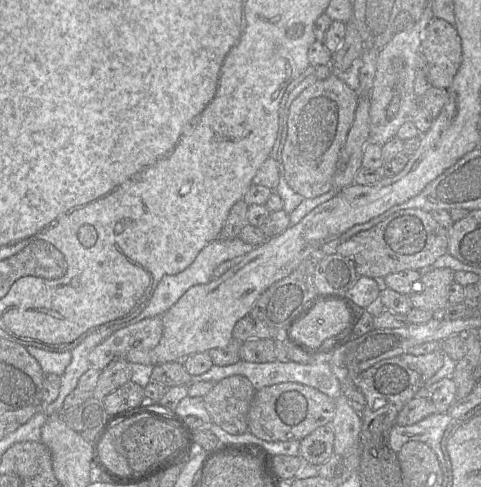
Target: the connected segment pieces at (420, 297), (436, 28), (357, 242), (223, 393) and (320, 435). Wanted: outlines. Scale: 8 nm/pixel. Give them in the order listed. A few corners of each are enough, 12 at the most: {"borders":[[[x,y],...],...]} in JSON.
{"borders":[[[450,268],[423,274],[408,295],[412,307],[433,313],[448,305]],[[432,18],[422,35],[432,86],[448,89],[462,62],[455,25]],[[399,210],[338,244],[359,276],[381,281],[448,253],[430,212]],[[243,375],[220,380],[203,397],[212,423],[248,431],[255,392]],[[326,424],[300,441],[298,456],[322,465],[333,453]]]}

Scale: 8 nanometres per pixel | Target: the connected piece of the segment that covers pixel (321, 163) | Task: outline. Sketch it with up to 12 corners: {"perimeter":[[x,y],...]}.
{"perimeter":[[332,72],[291,104],[282,163],[304,198],[333,189],[359,97]]}

